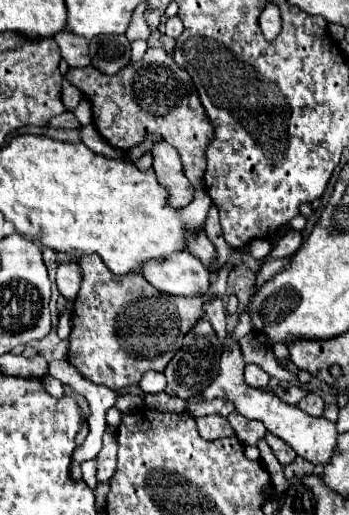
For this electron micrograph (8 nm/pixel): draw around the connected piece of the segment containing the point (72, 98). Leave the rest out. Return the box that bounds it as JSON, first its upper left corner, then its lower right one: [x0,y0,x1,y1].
[61,79,83,108]

